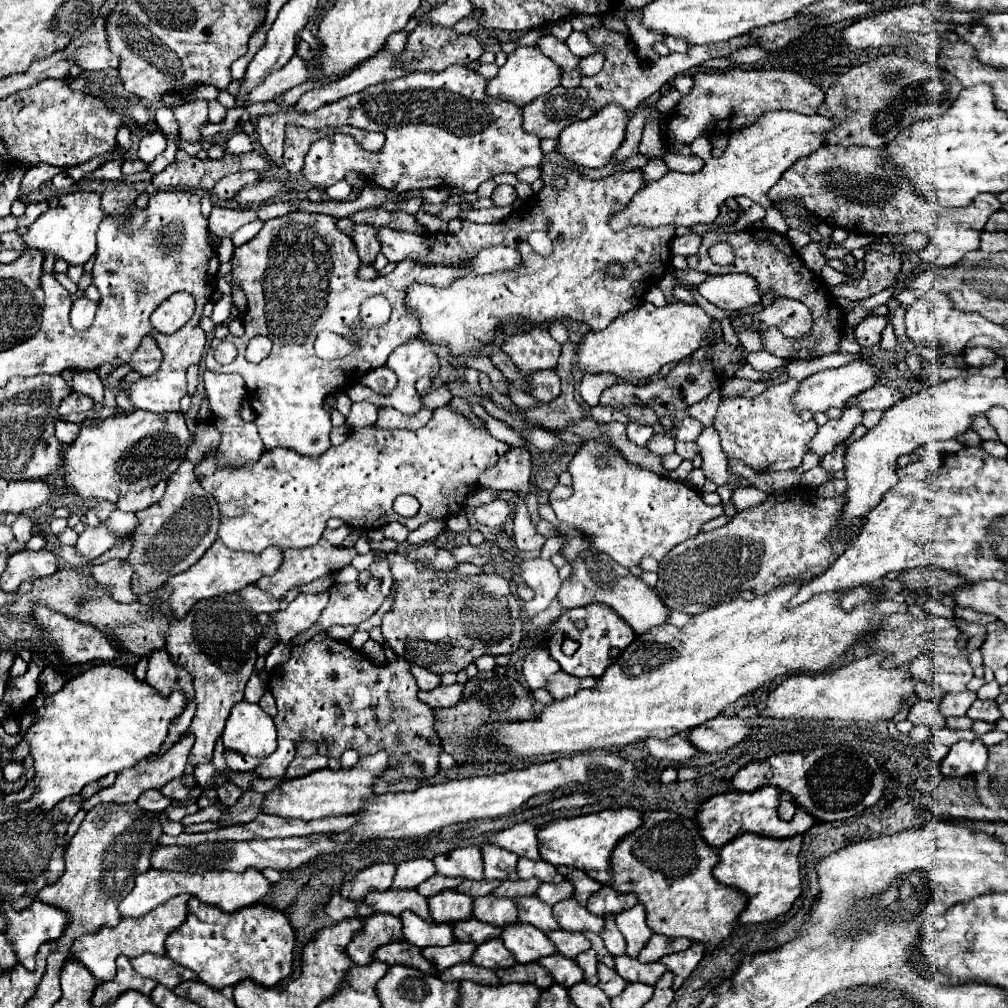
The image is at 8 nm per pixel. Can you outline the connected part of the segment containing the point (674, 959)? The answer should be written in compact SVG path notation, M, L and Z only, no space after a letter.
M693 942L691 948L677 954L667 954L661 958L661 962L675 974L673 990L677 990L685 982L685 978L689 978L689 974L697 968L699 960L703 958L703 952L705 952L705 946L699 942Z

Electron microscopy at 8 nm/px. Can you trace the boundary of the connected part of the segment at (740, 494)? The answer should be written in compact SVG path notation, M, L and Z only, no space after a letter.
M755 488L736 489L732 495L731 501L738 511L756 506L767 498L768 494Z

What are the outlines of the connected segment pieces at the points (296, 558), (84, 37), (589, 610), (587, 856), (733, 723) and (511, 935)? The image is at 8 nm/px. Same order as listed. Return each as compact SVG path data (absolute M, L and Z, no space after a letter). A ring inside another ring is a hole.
M319 540L315 546L309 546L309 548L301 548L301 550L285 550L283 552L283 562L279 566L279 570L273 574L273 576L263 576L255 582L257 588L261 588L263 592L269 592L271 596L275 596L277 600L285 598L285 594L295 588L295 586L303 586L303 584L309 584L325 574L335 574L337 570L341 570L343 566L351 564L353 556L355 556L355 548L337 548L337 546L331 546L327 540Z
M97 18L81 36L77 36L65 50L65 58L71 58L73 64L83 70L105 70L117 68L119 58L111 54L105 38L105 18Z
M589 604L589 606L581 606L581 608L573 608L573 610L565 610L551 626L549 626L549 652L551 658L559 662L561 670L583 678L583 676L591 676L591 678L601 678L603 672L621 656L621 652L635 640L635 632L631 626L625 624L625 620L621 620L611 608L603 606L603 604ZM565 638L571 640L579 640L581 646L577 650L577 664L573 662L573 656L565 656L561 652L561 644Z
M621 808L621 810L603 810L597 814L585 814L585 816L573 816L573 818L557 818L543 828L539 828L539 854L545 862L553 866L573 866L593 880L599 880L601 884L607 884L611 880L611 852L617 846L617 842L639 828L643 824L641 812L633 808Z
M717 716L705 726L697 726L687 734L687 740L695 744L701 752L723 752L731 746L735 746L741 738L747 736L751 728L745 726L745 720L739 716Z
M517 922L517 924L505 926L501 940L519 964L537 962L539 958L551 956L557 952L555 944L539 928L531 924Z

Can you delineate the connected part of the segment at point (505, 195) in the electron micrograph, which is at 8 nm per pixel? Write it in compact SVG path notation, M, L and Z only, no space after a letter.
M501 184L493 190L491 194L491 200L495 206L511 206L515 200L517 200L517 194L515 194L515 188L509 186L509 184Z

